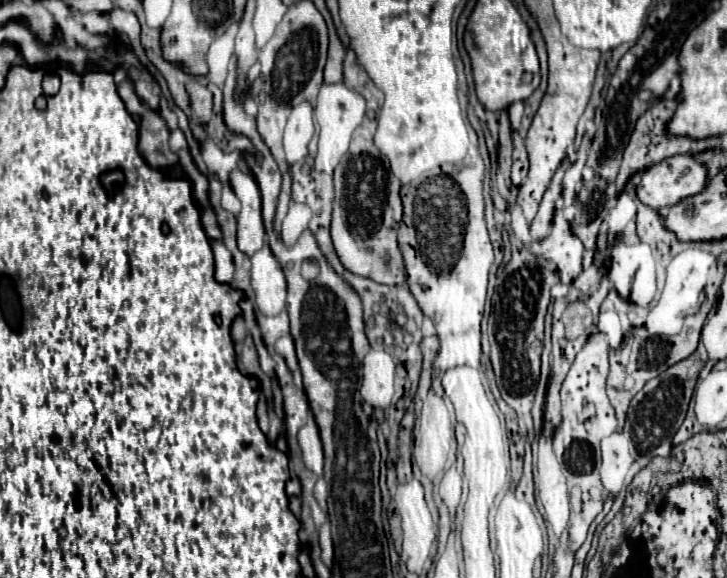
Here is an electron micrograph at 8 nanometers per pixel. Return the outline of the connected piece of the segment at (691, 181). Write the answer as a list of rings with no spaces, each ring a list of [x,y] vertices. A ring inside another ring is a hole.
[[[675,155],[675,157],[669,157],[667,161],[661,161],[659,165],[651,165],[651,169],[643,171],[643,179],[637,187],[637,197],[641,199],[641,203],[645,203],[653,209],[671,207],[685,197],[701,193],[705,189],[705,185],[707,185],[707,167],[691,155]]]

